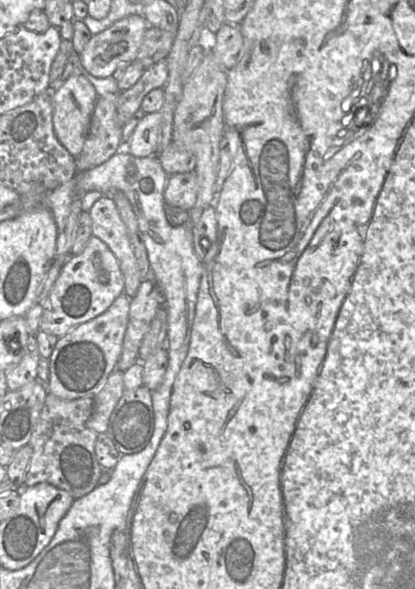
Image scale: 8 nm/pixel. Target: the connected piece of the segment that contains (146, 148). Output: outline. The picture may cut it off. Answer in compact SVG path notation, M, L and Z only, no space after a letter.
M142 112L129 139L128 152L137 157L155 156L159 152L160 123L160 112Z

